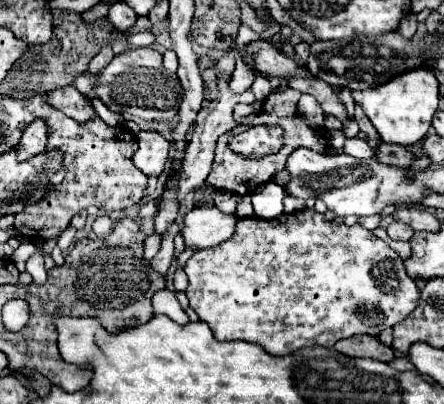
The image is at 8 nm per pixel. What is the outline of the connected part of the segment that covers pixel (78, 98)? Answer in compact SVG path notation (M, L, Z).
M73 87L55 89L55 91L47 93L45 97L47 97L49 105L57 107L59 111L69 115L77 123L87 123L87 121L91 121L97 115L93 103L85 95L81 95L77 89L73 89Z

